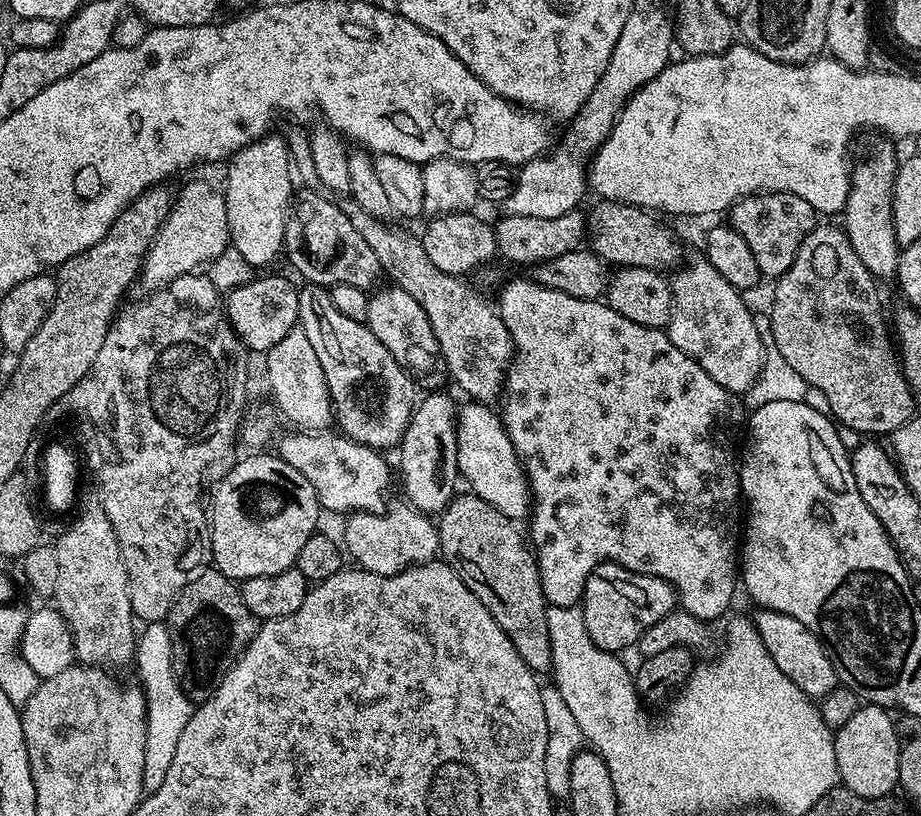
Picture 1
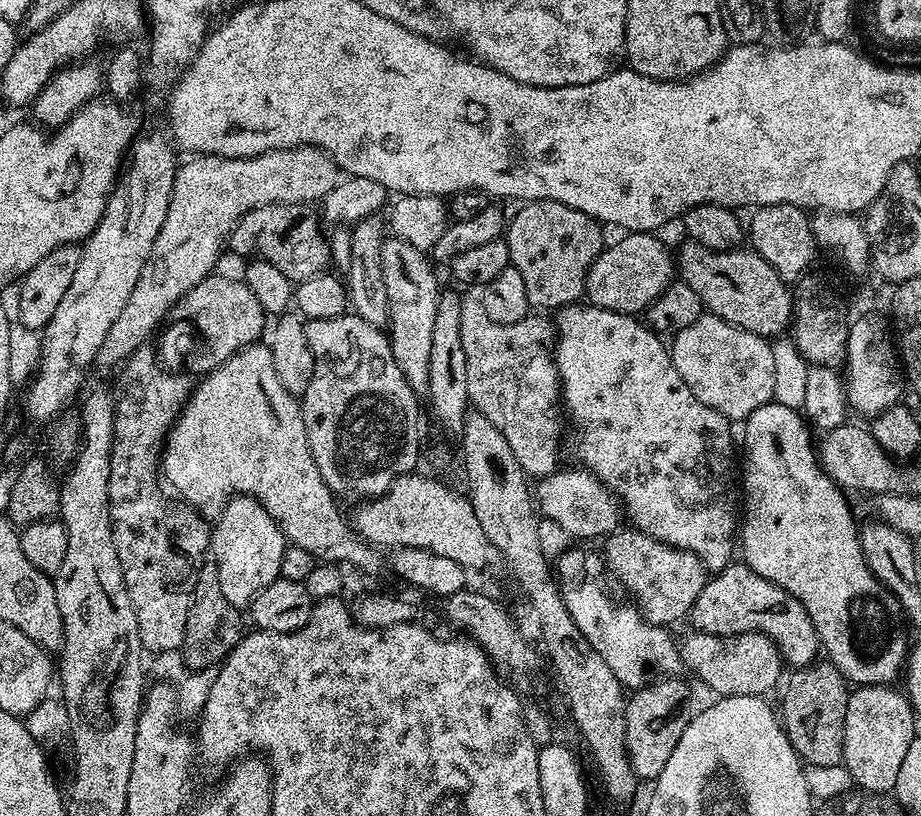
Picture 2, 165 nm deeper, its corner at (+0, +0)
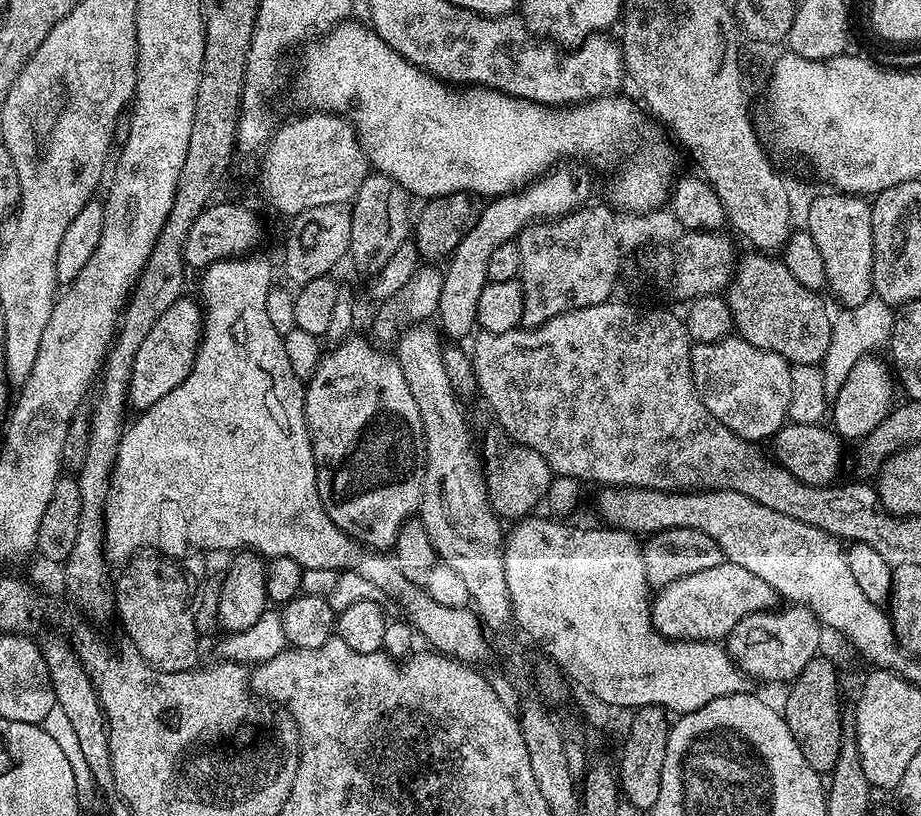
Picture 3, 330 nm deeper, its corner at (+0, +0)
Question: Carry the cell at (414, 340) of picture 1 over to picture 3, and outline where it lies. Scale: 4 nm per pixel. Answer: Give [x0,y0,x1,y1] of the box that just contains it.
[348,174,410,278]

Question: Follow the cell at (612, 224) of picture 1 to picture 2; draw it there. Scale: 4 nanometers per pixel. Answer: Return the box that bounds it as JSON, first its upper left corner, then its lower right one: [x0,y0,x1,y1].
[674,238,794,338]

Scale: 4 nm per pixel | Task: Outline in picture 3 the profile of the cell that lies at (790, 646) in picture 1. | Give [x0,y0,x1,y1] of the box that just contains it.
[651,562,777,642]

